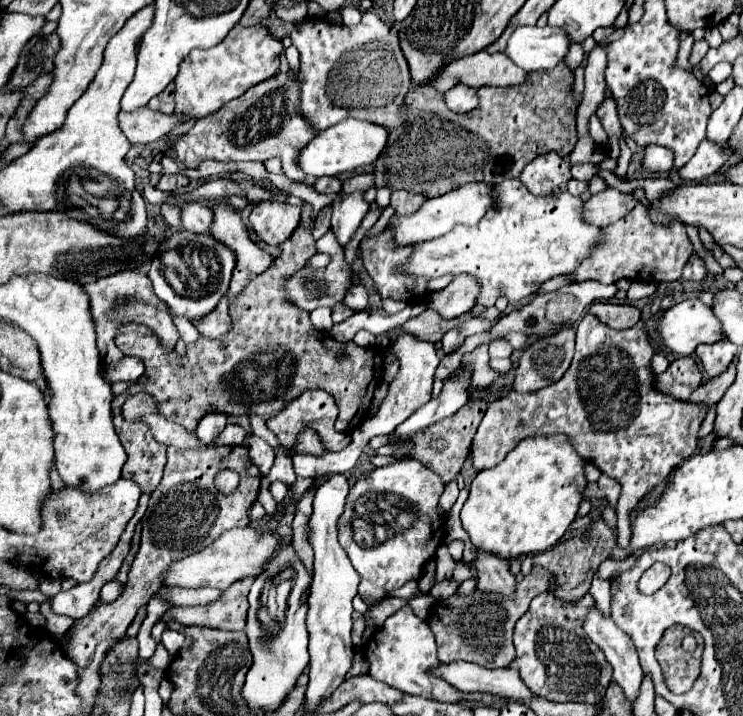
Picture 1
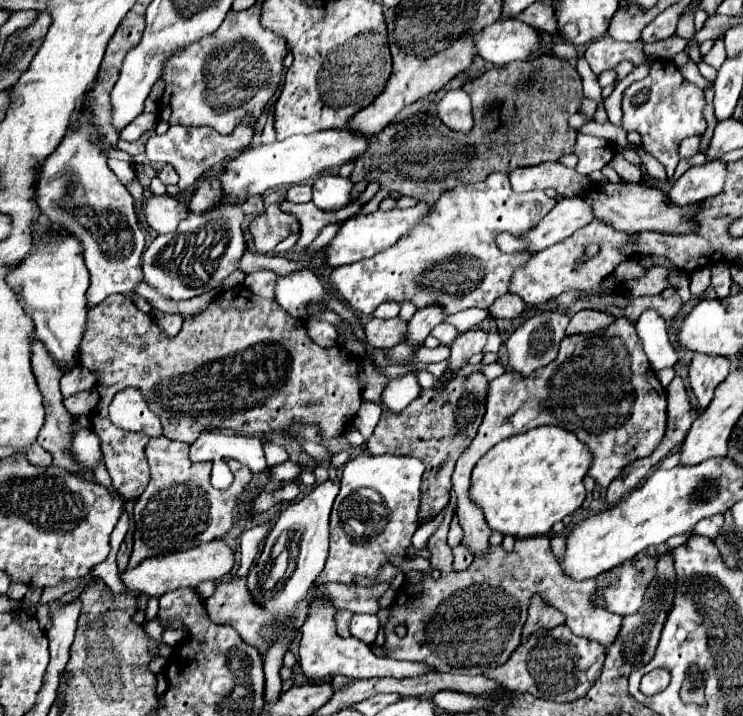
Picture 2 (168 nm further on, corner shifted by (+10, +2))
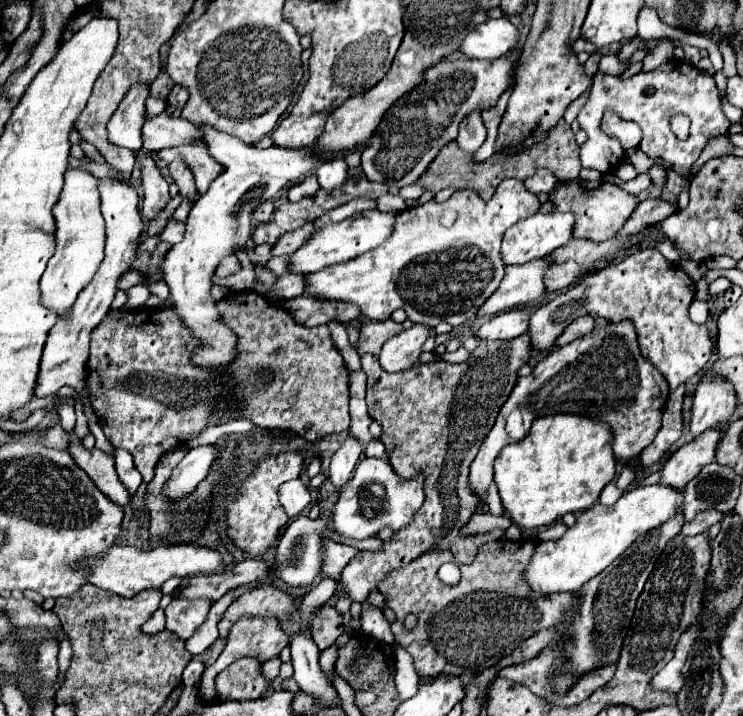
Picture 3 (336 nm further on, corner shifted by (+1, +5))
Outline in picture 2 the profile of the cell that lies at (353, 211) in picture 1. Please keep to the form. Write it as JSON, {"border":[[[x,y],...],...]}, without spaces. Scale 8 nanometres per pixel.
{"border":[[[334,172],[320,174],[312,184],[312,202],[326,212],[340,210],[350,204],[352,182]]]}

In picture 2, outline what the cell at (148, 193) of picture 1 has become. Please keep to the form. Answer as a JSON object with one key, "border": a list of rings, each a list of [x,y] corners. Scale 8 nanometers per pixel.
{"border":[[[109,158],[108,165],[124,186],[128,187],[135,180],[134,171],[128,162]]]}

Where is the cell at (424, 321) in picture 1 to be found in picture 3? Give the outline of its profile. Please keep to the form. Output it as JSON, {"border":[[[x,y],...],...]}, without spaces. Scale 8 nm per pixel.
{"border":[[[387,319],[387,321],[377,321],[377,323],[365,323],[361,327],[361,337],[359,337],[359,353],[373,353],[373,355],[379,355],[381,351],[381,345],[397,335],[399,331],[403,329],[401,323],[395,323],[393,319]]]}

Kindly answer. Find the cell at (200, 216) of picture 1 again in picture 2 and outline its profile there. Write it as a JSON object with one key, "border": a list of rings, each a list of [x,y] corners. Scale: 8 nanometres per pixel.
{"border":[[[146,194],[144,198],[144,216],[146,224],[158,234],[168,234],[176,230],[180,220],[188,214],[188,206],[172,196]]]}

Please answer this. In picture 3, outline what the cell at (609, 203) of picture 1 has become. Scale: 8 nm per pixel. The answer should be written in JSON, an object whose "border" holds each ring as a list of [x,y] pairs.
{"border":[[[555,211],[555,213],[537,213],[537,215],[531,215],[527,219],[519,221],[503,237],[501,255],[503,255],[505,265],[527,263],[529,259],[545,257],[545,255],[553,253],[557,247],[563,247],[565,243],[569,243],[573,239],[573,223],[575,221],[577,221],[577,215],[559,213],[559,211]]]}

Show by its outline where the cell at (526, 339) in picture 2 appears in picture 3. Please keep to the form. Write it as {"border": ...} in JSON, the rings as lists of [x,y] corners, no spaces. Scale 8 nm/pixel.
{"border":[[[645,247],[639,251],[631,251],[625,257],[617,259],[615,263],[611,263],[605,269],[599,269],[597,273],[589,273],[583,277],[581,283],[569,287],[567,291],[559,293],[553,301],[549,301],[547,305],[539,307],[531,319],[529,319],[529,337],[531,337],[531,347],[537,353],[545,353],[551,351],[557,343],[557,339],[561,337],[561,333],[565,331],[565,327],[569,323],[573,323],[577,317],[585,315],[585,313],[599,313],[599,317],[607,319],[607,321],[621,321],[621,319],[631,319],[635,329],[637,329],[637,337],[639,337],[639,347],[643,357],[647,357],[667,379],[671,391],[685,383],[687,379],[691,379],[693,375],[697,375],[701,369],[705,369],[705,365],[711,359],[711,339],[709,339],[709,331],[705,325],[697,325],[691,321],[689,317],[689,305],[695,299],[695,281],[689,279],[687,273],[683,273],[679,267],[675,267],[673,263],[669,263],[659,251],[657,247]]]}

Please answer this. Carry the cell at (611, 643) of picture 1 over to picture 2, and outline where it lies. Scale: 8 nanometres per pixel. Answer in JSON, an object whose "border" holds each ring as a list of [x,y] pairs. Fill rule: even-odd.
{"border":[[[449,506],[444,520],[426,542],[426,548],[430,550],[430,568],[422,572],[422,580],[416,584],[404,580],[398,588],[384,626],[384,646],[388,648],[390,658],[422,662],[436,672],[484,674],[486,670],[504,664],[518,648],[530,598],[534,594],[548,606],[560,610],[566,616],[566,626],[576,636],[600,640],[604,646],[610,646],[616,640],[622,616],[592,606],[590,594],[594,590],[594,580],[572,582],[560,574],[558,560],[554,558],[546,536],[518,538],[512,552],[506,552],[504,546],[490,546],[488,554],[476,556],[466,570],[456,572],[452,568],[452,549],[446,544],[453,515],[453,507]],[[434,570],[442,572],[440,580],[430,578]],[[400,622],[410,626],[410,632],[404,638],[394,634],[394,626]]]}

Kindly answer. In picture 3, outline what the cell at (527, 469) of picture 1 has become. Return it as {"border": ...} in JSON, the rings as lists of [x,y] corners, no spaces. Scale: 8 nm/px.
{"border":[[[559,413],[535,419],[529,435],[519,443],[503,447],[495,459],[495,483],[501,503],[511,521],[523,529],[537,529],[555,523],[567,513],[589,509],[597,501],[601,489],[615,477],[615,457],[611,451],[611,441],[613,437],[607,425],[591,423],[581,415]]]}

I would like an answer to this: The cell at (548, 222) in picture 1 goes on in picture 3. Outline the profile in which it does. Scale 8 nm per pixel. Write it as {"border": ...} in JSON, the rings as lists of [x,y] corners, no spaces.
{"border":[[[505,179],[497,185],[495,195],[483,201],[475,189],[457,189],[447,201],[429,201],[419,207],[403,209],[397,215],[393,235],[381,247],[351,259],[349,263],[339,263],[335,267],[325,267],[307,279],[309,293],[323,299],[343,299],[355,303],[361,313],[371,321],[385,321],[395,309],[403,309],[413,323],[423,323],[435,327],[441,321],[461,325],[463,321],[477,315],[485,299],[497,291],[501,279],[505,277],[505,263],[501,259],[501,239],[503,233],[517,221],[539,213],[541,201],[535,193],[527,191],[523,181]]]}

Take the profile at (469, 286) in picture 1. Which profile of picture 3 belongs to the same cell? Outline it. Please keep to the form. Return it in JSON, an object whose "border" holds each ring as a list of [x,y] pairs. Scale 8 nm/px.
{"border":[[[417,323],[411,329],[405,329],[399,335],[387,339],[379,353],[381,367],[389,373],[397,373],[419,365],[421,347],[431,333],[431,327],[421,327],[421,323]]]}

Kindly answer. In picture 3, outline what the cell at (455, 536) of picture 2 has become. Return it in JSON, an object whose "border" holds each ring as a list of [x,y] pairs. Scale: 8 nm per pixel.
{"border":[[[475,513],[473,519],[465,527],[461,527],[461,535],[481,535],[493,529],[507,529],[511,525],[511,519],[507,515],[491,515],[491,513]]]}

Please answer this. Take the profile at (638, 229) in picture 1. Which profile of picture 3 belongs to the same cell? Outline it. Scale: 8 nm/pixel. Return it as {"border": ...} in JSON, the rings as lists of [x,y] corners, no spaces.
{"border":[[[541,257],[533,259],[523,265],[509,265],[505,267],[505,279],[499,285],[499,289],[485,301],[481,315],[495,315],[505,309],[513,309],[525,303],[531,303],[547,293],[545,289],[545,273],[553,267],[553,257]]]}

